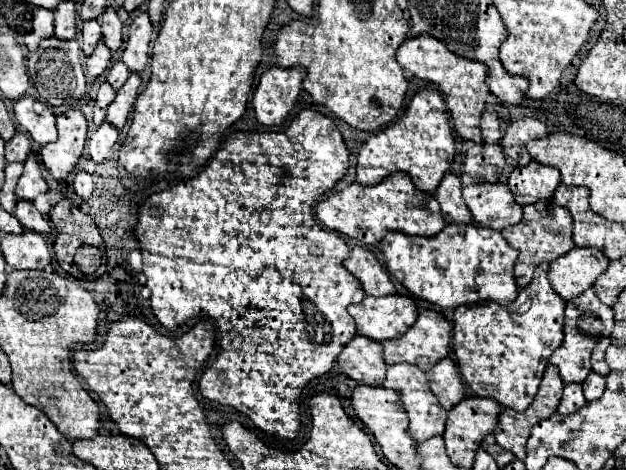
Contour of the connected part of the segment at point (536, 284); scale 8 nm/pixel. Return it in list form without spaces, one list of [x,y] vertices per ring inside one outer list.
[[[541,262],[535,268],[533,280],[517,294],[517,298],[509,306],[501,306],[497,302],[477,302],[473,306],[459,306],[455,308],[453,316],[453,350],[457,356],[457,364],[461,370],[463,380],[477,396],[495,398],[501,406],[513,408],[517,412],[527,410],[533,402],[543,372],[549,364],[549,356],[561,346],[563,342],[563,310],[565,300],[561,300],[549,280],[547,280],[547,266],[549,262]]]

